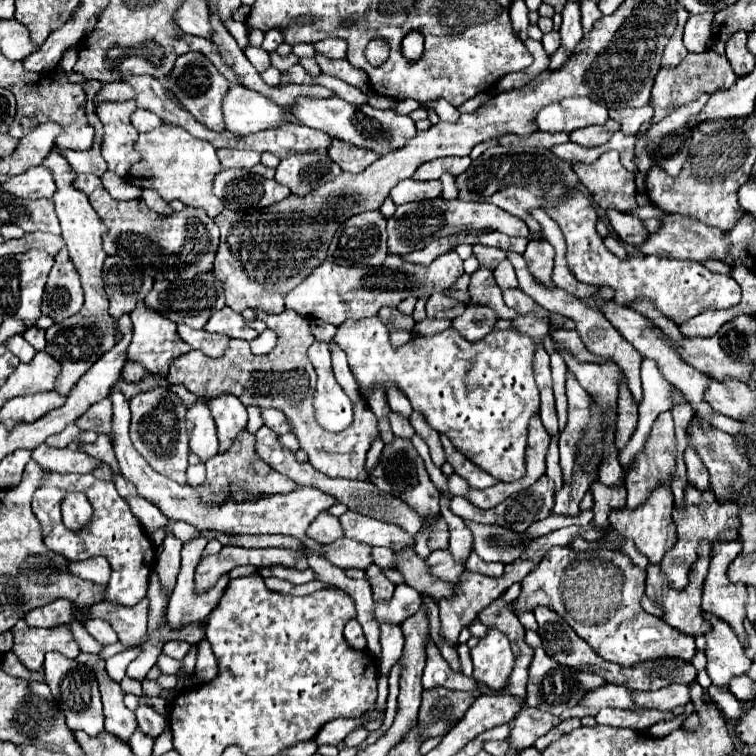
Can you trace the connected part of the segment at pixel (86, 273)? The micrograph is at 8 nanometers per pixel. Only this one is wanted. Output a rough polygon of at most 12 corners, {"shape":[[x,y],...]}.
{"shape":[[54,149],[44,159],[62,237],[82,279],[80,313],[46,329],[44,351],[76,381],[118,341],[102,283],[106,225]]}

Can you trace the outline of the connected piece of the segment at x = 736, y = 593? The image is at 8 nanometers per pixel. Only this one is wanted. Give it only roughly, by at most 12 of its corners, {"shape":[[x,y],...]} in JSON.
{"shape":[[740,539],[716,543],[704,581],[702,611],[724,619],[746,645],[742,583],[726,569]]}

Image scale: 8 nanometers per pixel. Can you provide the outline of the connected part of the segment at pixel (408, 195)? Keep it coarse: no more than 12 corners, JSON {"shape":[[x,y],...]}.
{"shape":[[404,179],[390,197],[396,205],[440,197],[440,181]]}

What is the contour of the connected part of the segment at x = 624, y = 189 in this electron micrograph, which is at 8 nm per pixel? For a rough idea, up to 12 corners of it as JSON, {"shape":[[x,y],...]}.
{"shape":[[618,151],[572,169],[602,209],[638,207]]}

